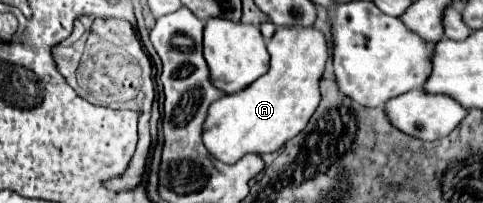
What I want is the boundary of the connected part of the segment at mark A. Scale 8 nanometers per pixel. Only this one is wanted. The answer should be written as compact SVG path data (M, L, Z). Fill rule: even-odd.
M278 27L268 41L270 71L240 93L220 97L208 109L204 121L204 147L222 163L236 163L248 153L266 155L278 151L286 141L298 135L310 121L320 103L318 81L328 59L328 45L314 27Z

